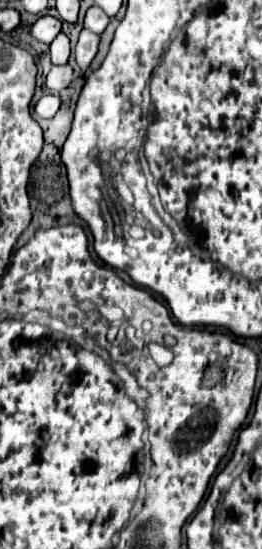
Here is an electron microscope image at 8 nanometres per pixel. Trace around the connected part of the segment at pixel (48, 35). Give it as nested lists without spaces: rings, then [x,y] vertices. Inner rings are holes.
[[[41,16],[31,28],[33,38],[37,38],[45,44],[51,44],[59,32],[61,32],[61,20],[53,18],[53,16]]]

